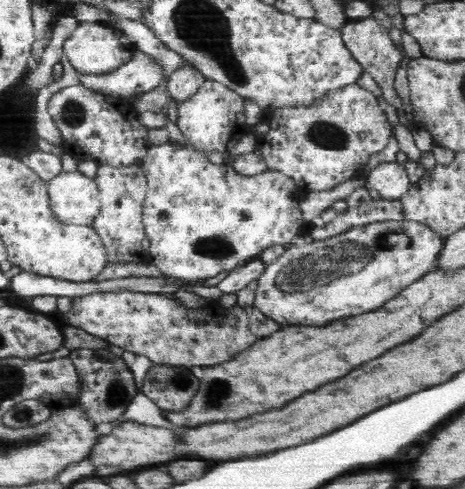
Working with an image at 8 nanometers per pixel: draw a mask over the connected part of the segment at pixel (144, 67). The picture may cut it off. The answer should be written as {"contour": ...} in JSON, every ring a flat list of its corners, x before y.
{"contour":[[135,51,133,58,106,74,80,74,80,83,87,89,128,99,155,89,164,79,158,63,141,51]]}

